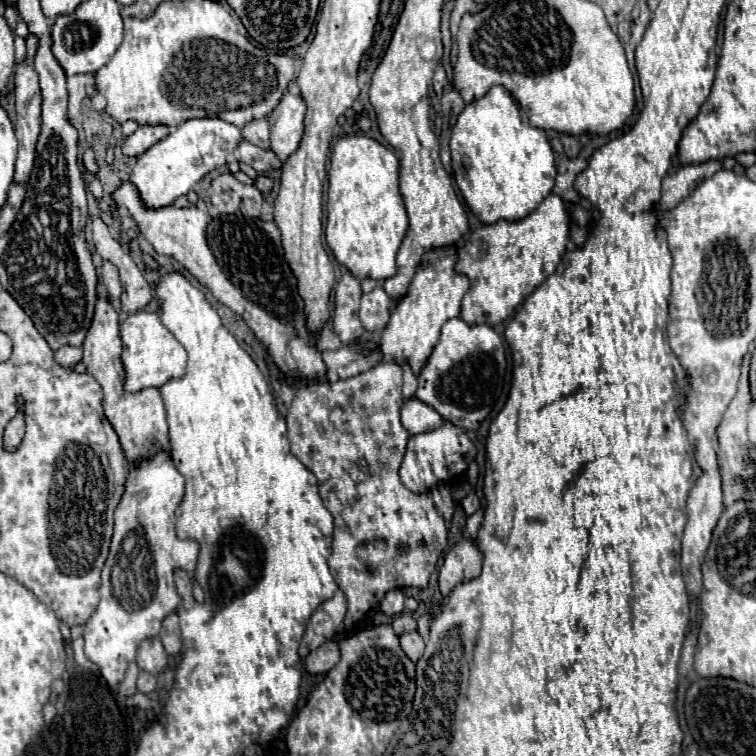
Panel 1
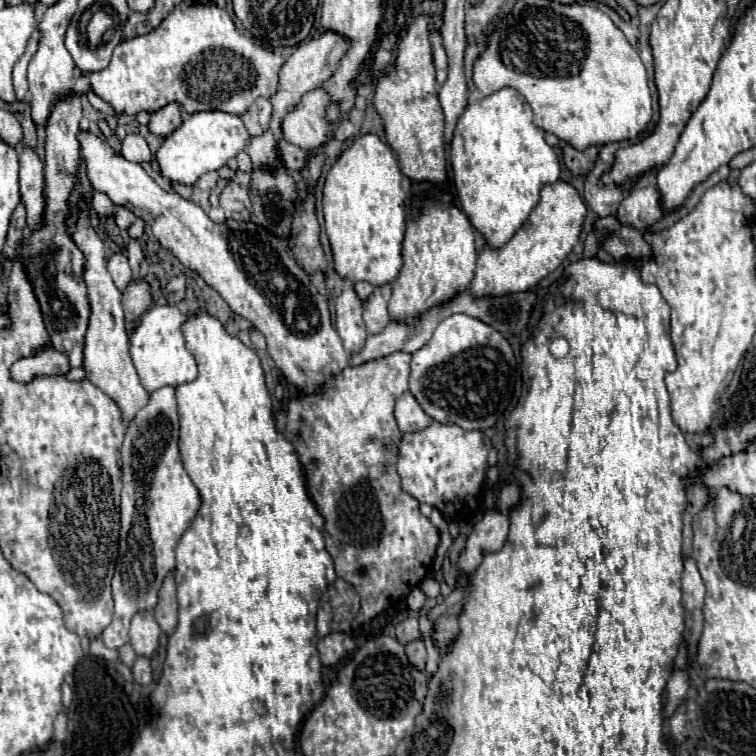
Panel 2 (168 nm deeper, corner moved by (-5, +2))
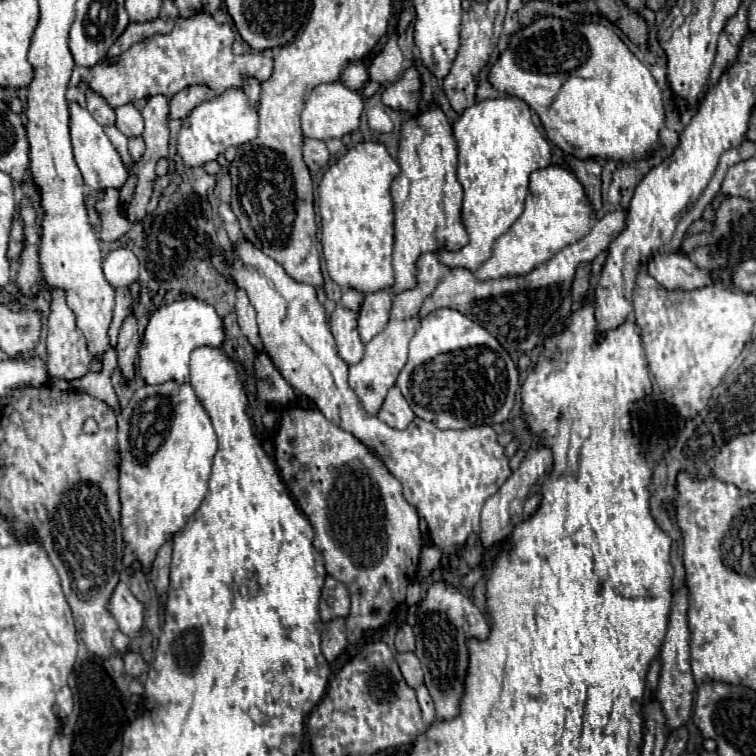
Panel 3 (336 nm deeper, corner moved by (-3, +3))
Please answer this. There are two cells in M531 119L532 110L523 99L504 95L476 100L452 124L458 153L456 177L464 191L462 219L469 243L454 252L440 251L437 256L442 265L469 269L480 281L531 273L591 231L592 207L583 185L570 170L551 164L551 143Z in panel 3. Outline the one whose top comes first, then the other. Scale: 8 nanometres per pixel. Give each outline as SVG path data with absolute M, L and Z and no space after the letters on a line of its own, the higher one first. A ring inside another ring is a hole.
M506 96L503 97L497 97L497 98L490 98L490 99L483 99L483 100L476 100L476 103L473 105L470 105L468 109L465 109L463 113L459 114L459 117L454 121L454 124L452 124L452 131L453 131L453 137L454 141L456 142L456 148L458 153L458 164L456 169L456 177L461 183L463 187L463 205L462 205L462 219L463 223L465 224L465 227L467 228L467 234L469 235L469 243L467 243L467 246L463 247L463 249L459 249L454 252L448 252L448 251L440 251L438 253L439 262L442 263L442 265L446 265L447 267L450 267L450 269L453 268L464 268L469 269L472 272L475 272L478 267L481 267L483 263L486 263L486 261L491 258L491 254L493 254L493 245L495 244L495 241L501 237L501 235L504 235L508 229L510 229L511 225L517 221L517 218L522 215L524 210L524 205L526 203L526 197L528 197L529 194L529 183L530 183L530 176L533 171L537 171L539 169L545 169L545 167L549 167L551 165L551 155L552 155L552 149L551 149L551 143L548 142L548 138L546 138L545 134L541 129L538 127L535 127L532 119L532 110L530 110L529 105L523 101L523 99L519 99L519 97L514 96Z
M551 164L533 171L522 215L495 241L491 258L475 270L476 278L490 281L506 275L531 273L563 248L585 237L593 224L592 207L587 198L581 182L564 167Z

